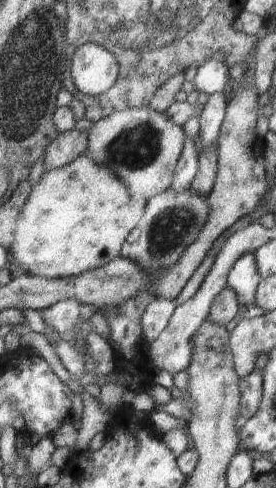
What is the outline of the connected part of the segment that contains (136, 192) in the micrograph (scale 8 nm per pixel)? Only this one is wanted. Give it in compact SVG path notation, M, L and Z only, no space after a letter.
M145 108L113 111L87 131L87 152L95 164L107 166L127 186L133 200L149 200L171 188L175 165L181 156L185 132L165 112Z

